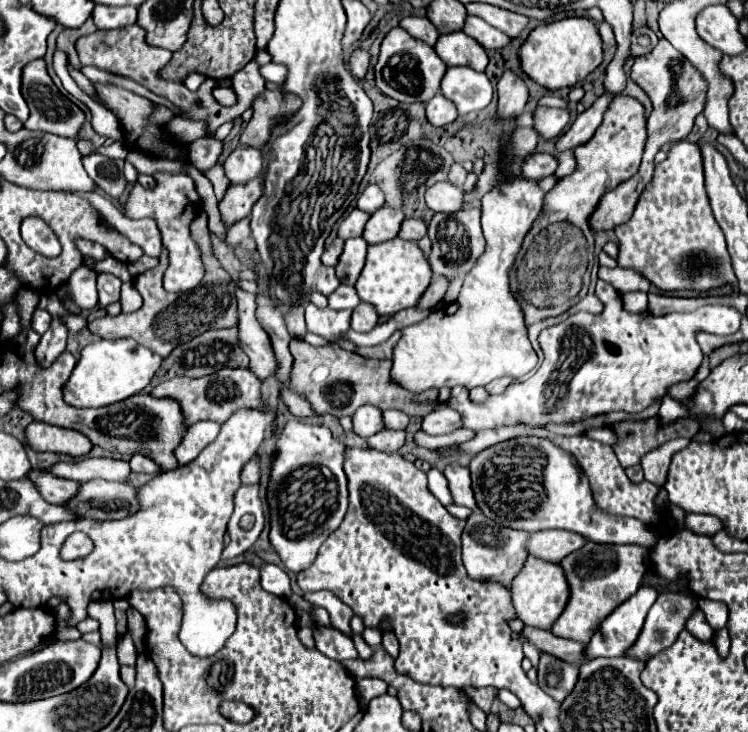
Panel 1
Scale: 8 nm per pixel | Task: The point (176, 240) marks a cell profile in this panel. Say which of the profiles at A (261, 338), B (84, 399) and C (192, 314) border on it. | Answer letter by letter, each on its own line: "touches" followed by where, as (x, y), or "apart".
A: apart
B: apart
C: touches (199, 258)

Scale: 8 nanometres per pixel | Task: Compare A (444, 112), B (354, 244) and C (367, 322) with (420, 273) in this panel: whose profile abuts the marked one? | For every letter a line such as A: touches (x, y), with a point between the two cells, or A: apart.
A: apart
B: touches (364, 265)
C: touches (372, 307)

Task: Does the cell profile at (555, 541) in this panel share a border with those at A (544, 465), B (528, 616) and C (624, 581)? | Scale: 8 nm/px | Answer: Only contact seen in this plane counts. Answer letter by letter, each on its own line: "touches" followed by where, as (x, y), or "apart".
A: touches (562, 529)
B: touches (542, 559)
C: touches (570, 552)

